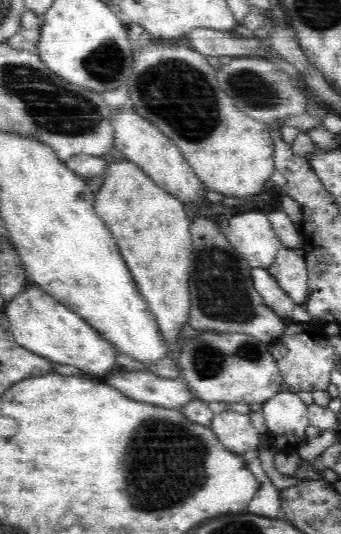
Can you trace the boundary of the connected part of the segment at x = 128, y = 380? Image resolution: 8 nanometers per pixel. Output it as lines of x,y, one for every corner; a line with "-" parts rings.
117,371
108,384
122,395
142,403
179,409
194,398
188,383
181,377
162,378
150,371

